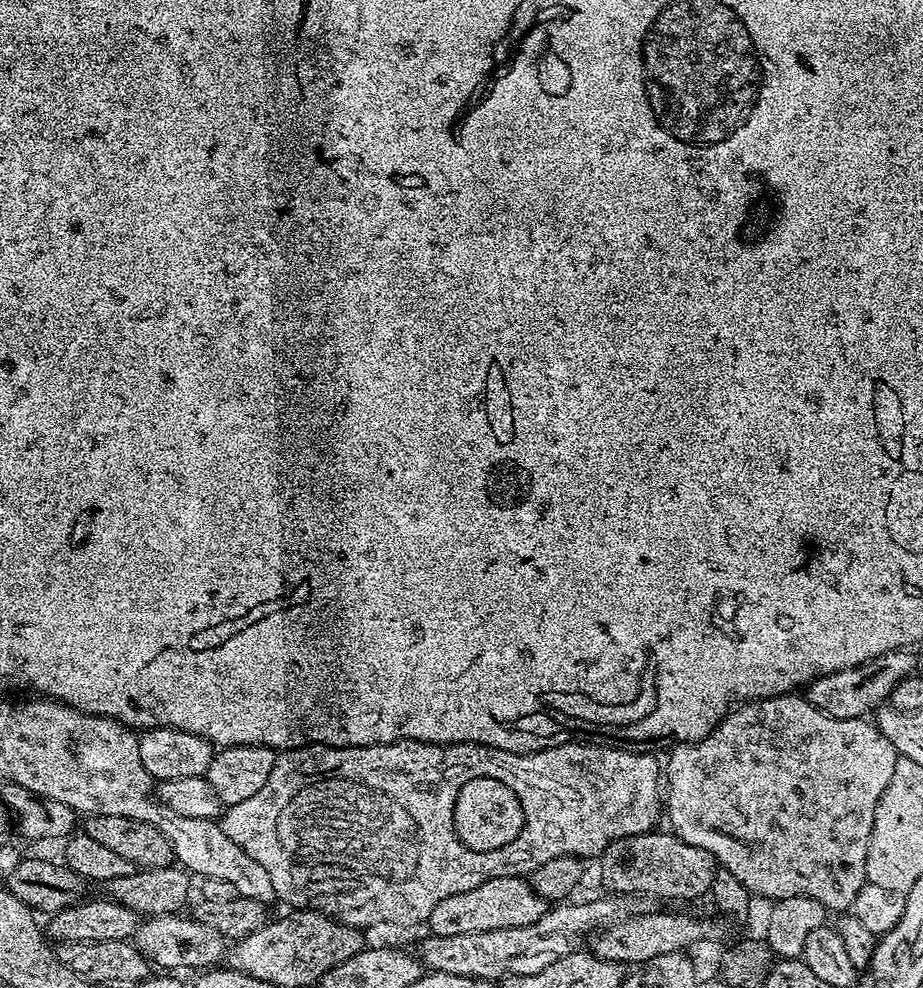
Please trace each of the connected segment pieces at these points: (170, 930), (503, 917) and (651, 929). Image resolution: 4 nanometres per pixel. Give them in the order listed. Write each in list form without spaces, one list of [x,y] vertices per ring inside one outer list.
[[[188,914],[150,916],[141,919],[134,943],[155,967],[156,964],[160,967],[157,968],[160,970],[172,970],[168,968],[207,970],[223,961],[226,956],[224,935]]]
[[[523,876],[490,878],[490,882],[482,882],[482,886],[474,886],[474,890],[462,890],[462,894],[453,894],[451,898],[438,902],[438,906],[434,906],[434,914],[430,914],[426,928],[433,936],[514,930],[514,926],[531,926],[538,922],[538,918],[542,918],[549,907],[548,901],[532,889],[531,883]]]
[[[650,912],[646,916],[632,916],[629,920],[624,919],[617,919],[599,929],[595,937],[597,940],[590,946],[598,959],[608,960],[610,963],[621,966],[639,966],[662,954],[691,949],[691,944],[696,944],[699,940],[720,940],[724,936],[724,928],[718,921],[695,920],[694,917],[683,916],[680,912]]]

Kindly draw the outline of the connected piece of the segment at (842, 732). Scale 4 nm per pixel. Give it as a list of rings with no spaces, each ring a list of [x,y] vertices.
[[[800,694],[749,700],[735,705],[731,712],[727,712],[718,726],[706,734],[706,738],[694,740],[690,744],[676,744],[669,751],[666,767],[666,820],[668,816],[674,835],[682,838],[682,842],[690,842],[690,846],[698,846],[709,852],[717,865],[730,870],[730,874],[734,874],[734,878],[738,878],[738,882],[742,882],[742,886],[746,886],[753,897],[765,896],[768,902],[775,902],[782,898],[805,896],[814,898],[814,902],[822,902],[829,913],[844,914],[851,909],[854,898],[858,898],[858,890],[862,890],[866,883],[866,850],[870,846],[874,810],[878,806],[878,798],[882,798],[882,790],[890,786],[896,758],[894,746],[890,746],[890,742],[886,742],[884,735],[867,719],[830,718],[830,714],[822,714],[822,710],[818,710]]]

